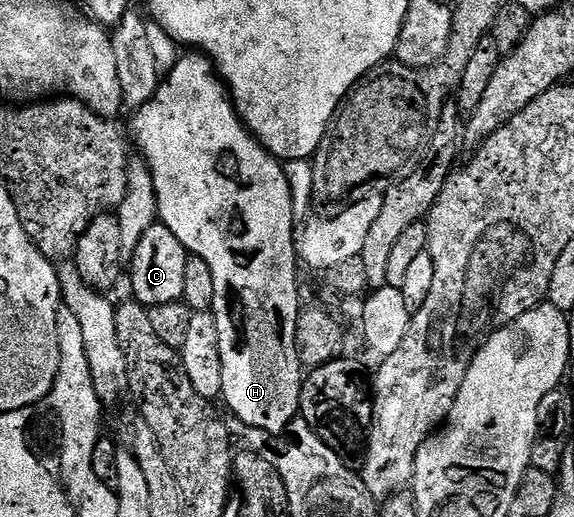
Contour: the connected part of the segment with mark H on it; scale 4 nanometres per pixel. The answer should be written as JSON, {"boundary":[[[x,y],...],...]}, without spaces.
{"boundary":[[[203,53],[184,54],[177,58],[176,64],[161,78],[160,86],[154,93],[153,99],[135,112],[136,120],[132,123],[132,131],[136,134],[137,145],[140,146],[139,154],[152,174],[160,210],[159,222],[168,226],[170,233],[174,233],[174,237],[182,241],[189,255],[204,258],[210,267],[211,276],[214,277],[214,301],[211,313],[218,325],[218,349],[222,353],[222,403],[225,403],[246,426],[280,437],[287,432],[293,419],[297,418],[302,382],[302,364],[298,346],[298,328],[302,323],[302,302],[300,303],[300,283],[296,280],[298,239],[294,231],[292,235],[292,187],[288,184],[287,173],[280,168],[283,167],[281,160],[275,155],[268,154],[267,149],[252,136],[251,131],[241,121],[219,74],[214,70],[212,60]]]}

